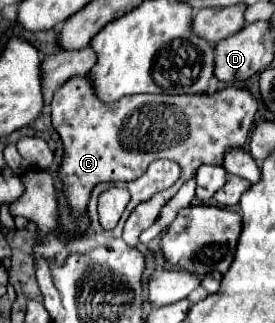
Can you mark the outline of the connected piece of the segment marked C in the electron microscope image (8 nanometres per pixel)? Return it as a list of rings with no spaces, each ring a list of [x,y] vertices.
[[[85,76],[67,80],[53,96],[51,122],[63,142],[59,178],[63,182],[63,196],[71,210],[71,218],[81,220],[87,216],[89,196],[97,184],[137,180],[151,162],[159,158],[175,160],[183,170],[179,182],[139,204],[127,218],[122,238],[129,246],[135,246],[139,234],[157,220],[159,210],[195,176],[199,166],[221,166],[227,150],[245,148],[255,114],[257,100],[247,90],[233,86],[213,94],[163,96],[161,100],[155,100],[151,94],[135,94],[121,98],[111,106],[103,106],[95,94],[91,94],[91,84]]]

